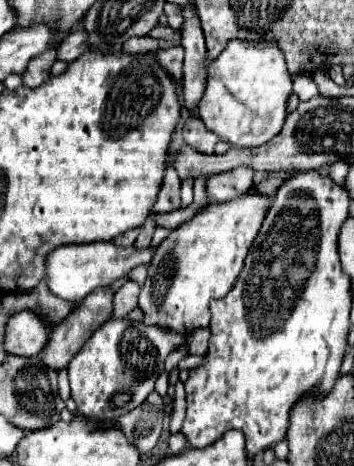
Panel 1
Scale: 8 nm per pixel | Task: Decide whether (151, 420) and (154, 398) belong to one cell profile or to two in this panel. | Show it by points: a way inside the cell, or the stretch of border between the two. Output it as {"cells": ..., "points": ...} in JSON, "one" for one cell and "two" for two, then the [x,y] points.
{"cells":"one","points":[[154,409]]}

